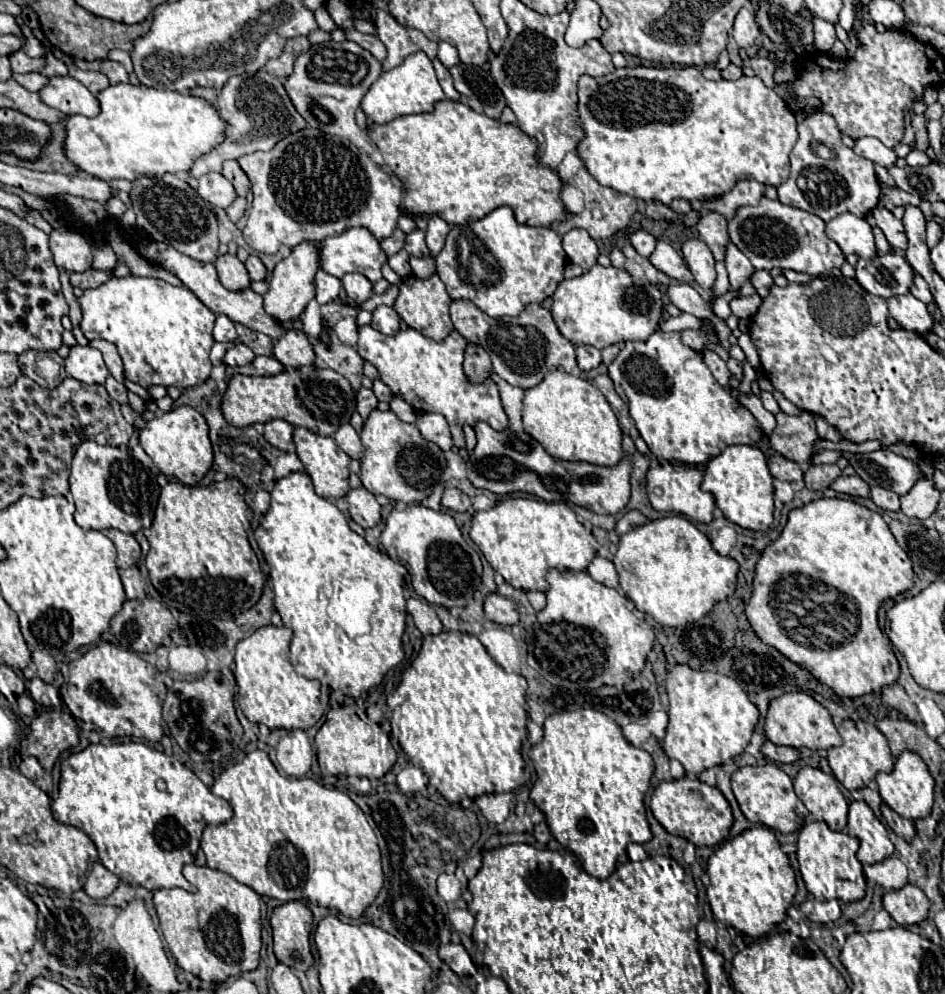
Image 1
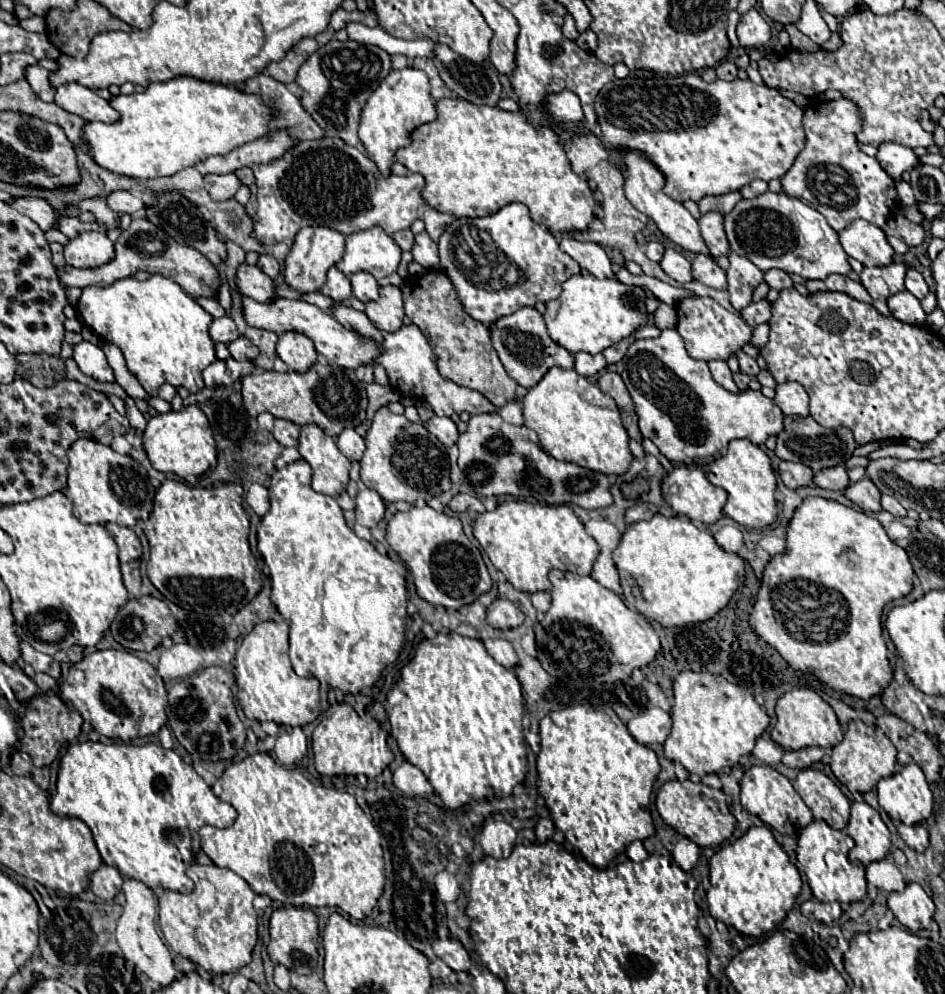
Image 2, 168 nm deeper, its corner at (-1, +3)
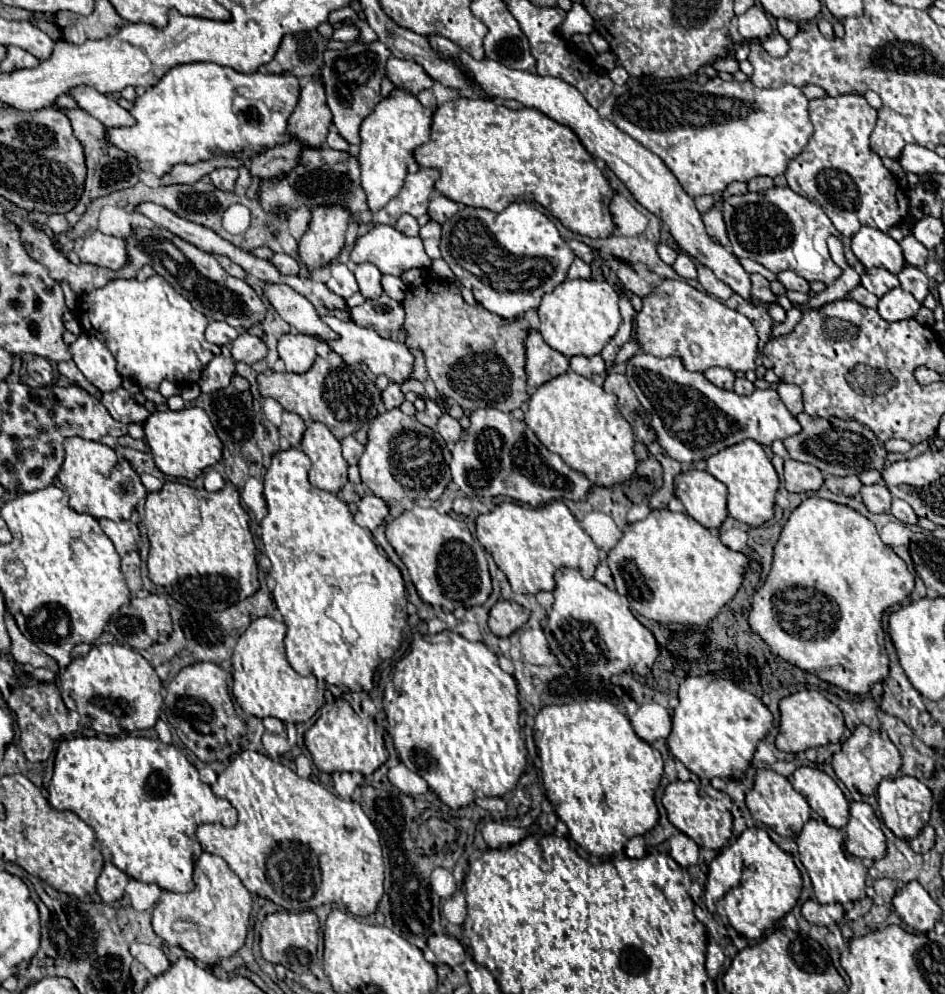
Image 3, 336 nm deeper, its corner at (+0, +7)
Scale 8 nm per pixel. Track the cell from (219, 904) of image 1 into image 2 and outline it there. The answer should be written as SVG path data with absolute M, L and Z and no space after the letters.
M197 865L189 867L189 877L195 881L209 881L215 887L215 907L209 911L201 911L197 905L197 897L201 887L197 887L183 895L177 891L161 891L159 893L159 925L165 935L167 945L181 957L197 963L207 973L223 975L235 973L243 965L251 963L251 951L257 943L257 911L253 907L255 893L247 885L243 877L233 873L231 869L221 869L217 865Z

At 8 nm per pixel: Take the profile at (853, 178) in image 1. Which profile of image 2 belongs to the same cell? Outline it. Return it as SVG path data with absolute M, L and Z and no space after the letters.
M847 99L809 105L803 115L803 127L805 149L781 177L783 193L817 209L835 231L845 229L853 219L865 219L881 227L895 207L897 193L893 179L881 169L877 159L859 149L855 137L859 117L855 105Z

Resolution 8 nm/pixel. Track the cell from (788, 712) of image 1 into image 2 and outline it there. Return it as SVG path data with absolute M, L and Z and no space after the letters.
M801 687L801 689L793 689L787 691L775 707L777 713L777 725L771 731L771 739L781 745L783 749L803 749L803 747L823 747L823 749L831 749L837 743L841 743L843 739L843 731L841 725L833 713L833 709L811 689Z

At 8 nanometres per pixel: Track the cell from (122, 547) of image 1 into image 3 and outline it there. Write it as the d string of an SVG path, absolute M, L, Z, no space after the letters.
M100 519L98 523L102 531L112 539L120 557L138 549L138 527L132 521L114 523L110 519Z

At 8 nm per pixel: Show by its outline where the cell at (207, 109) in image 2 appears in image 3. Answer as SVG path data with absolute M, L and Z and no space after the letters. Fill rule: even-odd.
M188 63L188 65L176 65L172 67L158 85L146 89L142 97L136 97L134 109L130 111L136 119L134 127L122 127L122 129L108 129L106 137L112 145L120 147L122 151L130 153L138 159L142 171L152 171L156 177L162 177L170 171L172 165L178 163L198 163L212 159L218 155L234 155L238 159L252 159L254 155L262 153L264 149L272 149L276 145L290 143L294 137L288 133L288 119L298 103L300 97L300 81L292 73L238 73L230 67L220 67L214 63ZM236 95L246 95L250 99L260 99L270 109L270 121L262 125L244 125L238 121L238 117L232 111L232 99Z

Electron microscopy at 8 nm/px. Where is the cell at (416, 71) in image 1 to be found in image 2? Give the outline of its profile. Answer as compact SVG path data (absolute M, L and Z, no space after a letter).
M407 65L405 69L391 69L391 73L381 81L379 89L375 89L375 93L367 99L361 111L359 137L377 167L383 173L389 173L395 161L395 151L409 145L409 131L421 123L433 121L435 117L437 109L431 97L431 85L427 75L421 69L411 69L411 65Z

